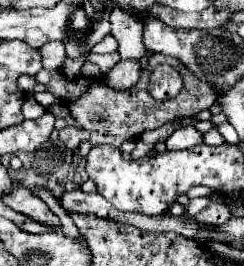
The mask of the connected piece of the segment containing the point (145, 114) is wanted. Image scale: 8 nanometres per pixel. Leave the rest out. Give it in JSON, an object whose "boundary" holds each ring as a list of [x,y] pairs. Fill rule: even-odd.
{"boundary":[[[41,69],[35,79],[39,83],[49,85],[49,91],[55,93],[59,99],[63,99],[69,107],[69,113],[77,119],[77,127],[67,125],[65,129],[59,131],[59,139],[73,151],[77,151],[77,145],[81,141],[91,141],[93,145],[113,145],[119,147],[127,139],[135,139],[135,135],[141,135],[147,129],[157,129],[163,123],[171,119],[181,119],[187,115],[197,115],[203,109],[209,109],[215,101],[217,95],[215,91],[207,85],[191,77],[191,73],[185,69],[179,69],[179,75],[183,77],[183,93],[179,97],[169,97],[167,101],[155,101],[151,93],[145,89],[145,85],[135,85],[127,91],[111,91],[105,87],[99,79],[89,79],[89,77],[79,77],[75,81],[69,81],[61,71],[51,71],[51,69]]]}

